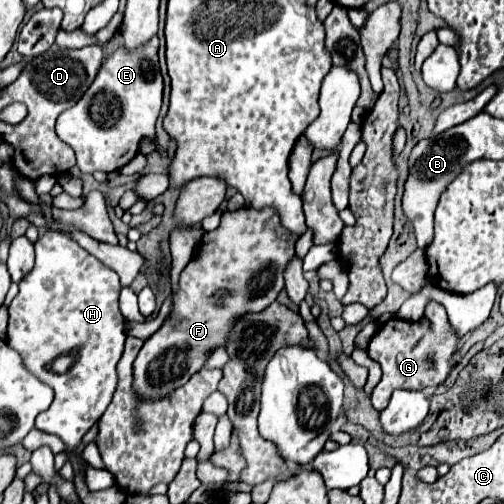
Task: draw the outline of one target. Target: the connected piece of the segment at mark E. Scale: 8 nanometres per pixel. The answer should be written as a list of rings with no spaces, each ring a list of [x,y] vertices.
[[[153,37],[135,53],[119,47],[103,65],[83,97],[57,119],[57,135],[73,147],[81,173],[111,173],[127,165],[143,139],[155,139],[155,121],[163,103],[163,77],[157,59],[159,39]]]

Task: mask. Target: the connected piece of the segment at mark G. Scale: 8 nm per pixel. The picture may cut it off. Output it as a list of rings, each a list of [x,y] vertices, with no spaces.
[[[425,313],[425,317],[431,321],[431,325],[425,325],[419,321],[411,323],[411,321],[393,317],[387,323],[383,323],[381,329],[371,337],[367,353],[383,367],[381,383],[371,393],[371,401],[377,411],[387,407],[389,397],[395,389],[421,391],[425,387],[437,387],[447,379],[453,367],[449,359],[455,353],[457,337],[449,327],[447,317],[439,317],[439,313]]]

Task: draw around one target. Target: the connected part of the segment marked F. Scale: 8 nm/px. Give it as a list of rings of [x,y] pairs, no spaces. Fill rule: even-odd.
[[[241,207],[237,211],[223,211],[221,225],[205,233],[201,239],[201,245],[195,253],[195,257],[189,261],[189,265],[183,269],[181,279],[179,279],[179,293],[175,297],[175,307],[169,315],[169,319],[163,323],[163,327],[153,333],[143,349],[139,351],[135,365],[133,365],[133,391],[141,399],[161,399],[169,393],[173,393],[177,387],[185,385],[187,379],[197,373],[203,363],[205,363],[205,353],[211,349],[225,345],[225,337],[229,333],[231,323],[241,317],[247,311],[261,311],[265,309],[283,289],[283,271],[291,255],[295,253],[295,241],[297,235],[281,227],[279,215],[273,209],[251,209],[251,207]],[[215,289],[225,289],[227,297],[223,305],[215,305],[209,297],[215,293]]]

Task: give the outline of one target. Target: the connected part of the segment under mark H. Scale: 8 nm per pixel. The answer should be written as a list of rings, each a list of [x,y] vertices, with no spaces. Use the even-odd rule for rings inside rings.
[[[49,227],[43,237],[35,243],[35,267],[27,273],[25,279],[19,283],[19,293],[9,305],[9,327],[7,327],[7,345],[15,351],[19,351],[23,365],[39,377],[43,383],[47,383],[55,391],[55,399],[51,407],[37,415],[35,427],[57,435],[65,447],[69,457],[75,453],[75,449],[81,445],[83,435],[91,429],[93,423],[99,421],[99,417],[105,413],[107,405],[111,403],[115,385],[117,385],[117,373],[115,365],[123,353],[125,343],[125,319],[119,313],[119,291],[121,283],[113,269],[105,267],[97,257],[89,255],[77,241],[69,237],[69,233],[61,229]],[[69,353],[75,355],[75,363],[69,367],[67,373],[59,375],[51,371],[51,363],[55,357]]]

